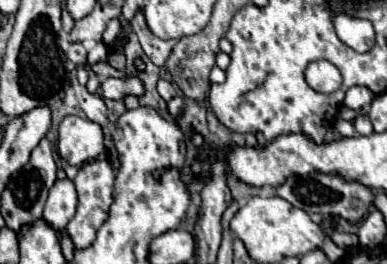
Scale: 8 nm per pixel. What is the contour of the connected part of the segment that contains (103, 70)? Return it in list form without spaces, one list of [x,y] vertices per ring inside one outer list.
[[[101,62],[94,65],[85,64],[84,67],[95,72],[100,80],[109,77],[121,78],[122,76],[124,76],[124,72],[118,71],[117,69],[113,68],[108,62]]]

